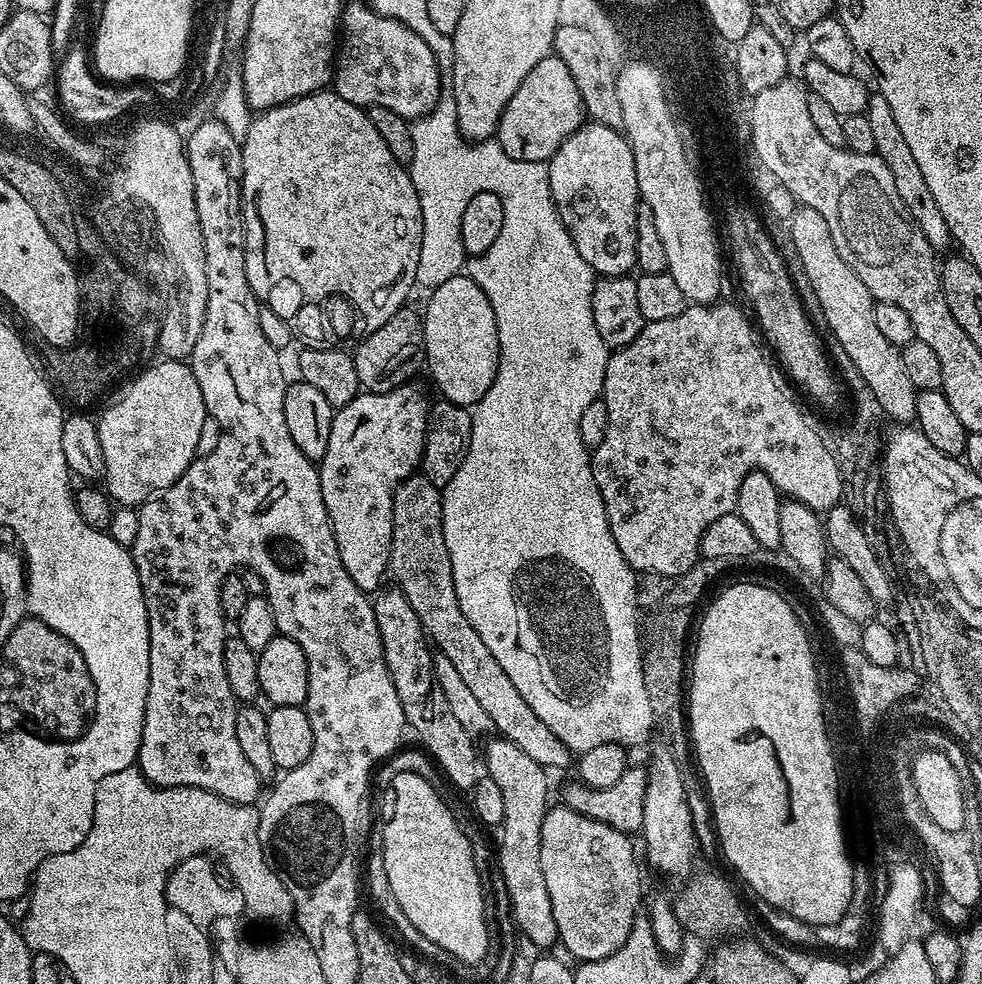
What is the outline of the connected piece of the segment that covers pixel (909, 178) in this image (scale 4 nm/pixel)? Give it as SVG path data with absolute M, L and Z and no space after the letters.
M878 94L869 95L868 105L863 115L872 127L875 155L880 156L882 162L886 162L886 166L890 166L890 174L894 178L898 198L902 198L902 206L906 206L910 218L920 227L922 234L930 242L933 252L947 253L949 251L947 248L953 247L954 244L952 232L946 226L946 218L942 218L942 210L938 210L938 202L934 202L934 194L930 194L930 186L926 186L926 178L922 178L922 169L918 166L914 153L910 151L910 145L902 135L898 121L894 119L890 102L886 102L886 98Z

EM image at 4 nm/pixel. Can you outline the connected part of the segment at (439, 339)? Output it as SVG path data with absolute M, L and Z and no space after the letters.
M466 274L431 289L428 305L422 308L426 372L432 375L445 400L475 406L496 377L500 361L498 322L490 298Z

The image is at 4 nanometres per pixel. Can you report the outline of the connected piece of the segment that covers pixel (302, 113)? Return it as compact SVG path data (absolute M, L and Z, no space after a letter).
M321 90L319 92L311 92L297 100L291 100L285 104L279 104L273 108L268 108L265 112L259 113L253 119L252 124L248 127L248 133L244 135L242 141L242 178L240 179L240 194L244 202L244 261L246 262L246 278L250 282L250 286L254 290L256 299L261 305L274 310L274 314L278 314L278 318L282 318L290 326L293 337L297 341L303 342L309 348L339 348L343 349L344 344L351 345L353 342L359 342L365 336L374 334L374 330L378 330L378 326L382 326L391 318L391 316L402 307L405 307L408 295L411 294L412 288L417 287L416 275L418 274L418 254L422 250L422 206L418 206L418 194L414 190L414 182L408 177L408 170L405 165L400 164L394 158L394 154L390 154L390 150L383 140L382 134L378 134L378 130L374 126L374 122L370 122L367 111L360 108L357 104L346 102L346 98L342 98L334 90Z

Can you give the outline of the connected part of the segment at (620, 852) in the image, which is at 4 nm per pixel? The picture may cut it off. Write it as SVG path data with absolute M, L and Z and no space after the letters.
M563 806L549 807L542 822L542 878L546 878L554 922L558 922L559 943L564 943L565 950L576 962L610 957L630 938L630 930L636 925L636 911L640 908L640 864L628 840L631 840L629 833L614 830L614 826L606 826L606 822L586 818Z

